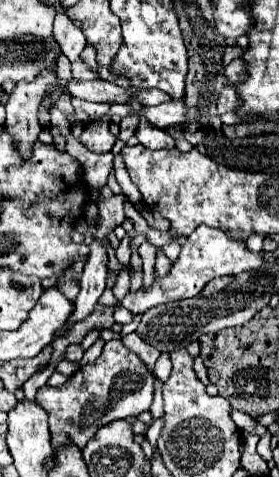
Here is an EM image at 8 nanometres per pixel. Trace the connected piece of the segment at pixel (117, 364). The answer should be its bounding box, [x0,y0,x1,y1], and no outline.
[35,341,153,451]

